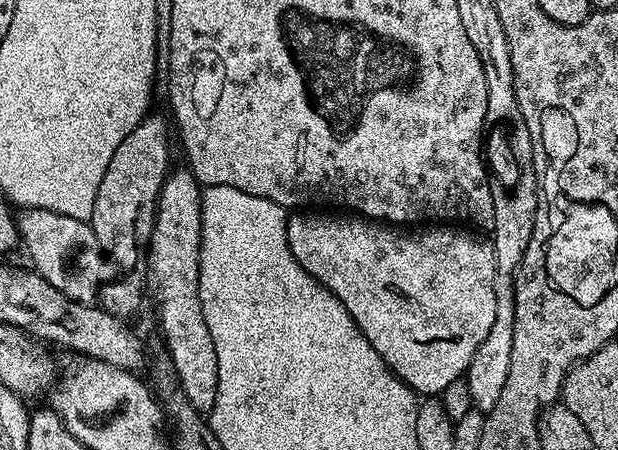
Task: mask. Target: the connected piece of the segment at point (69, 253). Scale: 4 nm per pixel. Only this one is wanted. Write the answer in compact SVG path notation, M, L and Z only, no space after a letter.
M24 208L21 213L18 216L18 236L22 248L24 244L32 259L31 267L72 300L91 301L92 291L101 287L102 272L92 272L92 268L84 272L84 268L80 268L80 248L84 248L84 240L88 240L88 232L84 232L85 221L41 208Z

